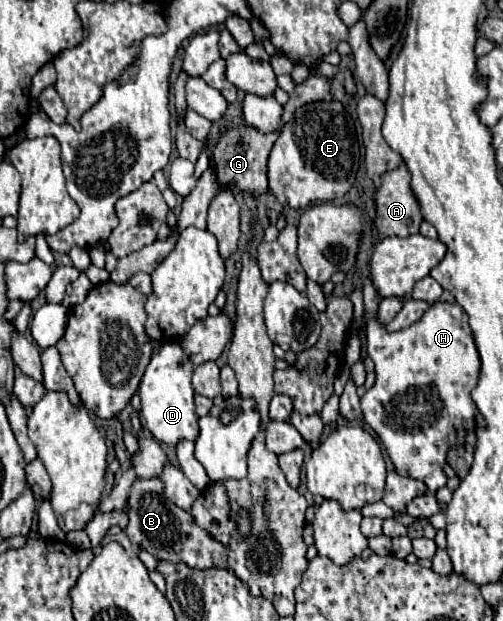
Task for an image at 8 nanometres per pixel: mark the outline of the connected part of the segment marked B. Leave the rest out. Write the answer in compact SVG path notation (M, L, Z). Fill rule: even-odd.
M136 479L130 491L130 523L126 527L126 535L134 545L144 547L150 555L154 555L158 561L166 559L172 563L186 563L194 569L208 569L208 567L226 567L226 547L214 539L208 537L206 531L194 525L192 515L168 501L162 491L160 479Z

